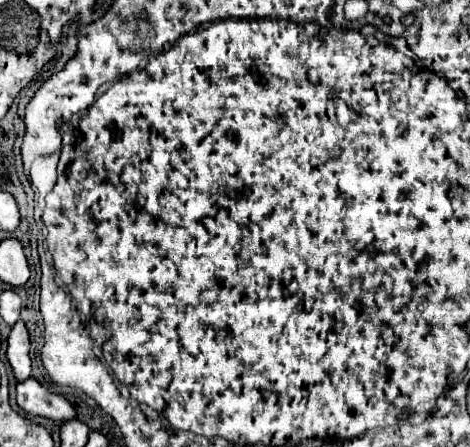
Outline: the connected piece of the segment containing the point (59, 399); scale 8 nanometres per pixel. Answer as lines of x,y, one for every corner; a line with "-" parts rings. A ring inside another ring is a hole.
27,378
25,382
17,384
17,404
33,416
61,422
75,418
75,408
63,396
45,390
35,378

